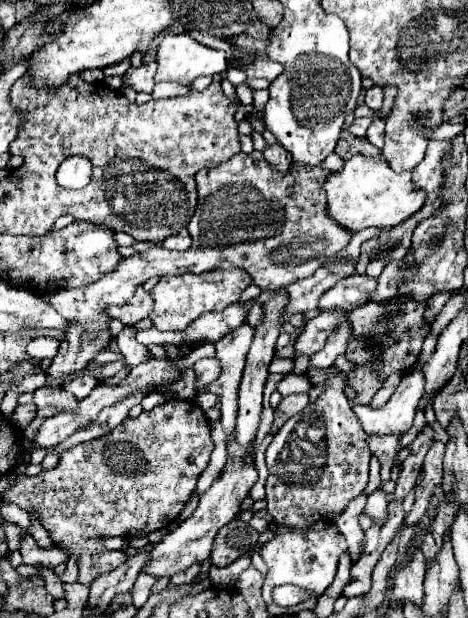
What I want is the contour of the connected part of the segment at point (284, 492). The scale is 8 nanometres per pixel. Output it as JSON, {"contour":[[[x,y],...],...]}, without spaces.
{"contour":[[[330,376],[326,386],[314,404],[308,404],[278,430],[266,450],[270,472],[266,502],[268,514],[278,526],[306,530],[320,520],[332,522],[368,484],[370,450],[366,448],[366,432],[344,396],[346,382],[342,376]]]}

